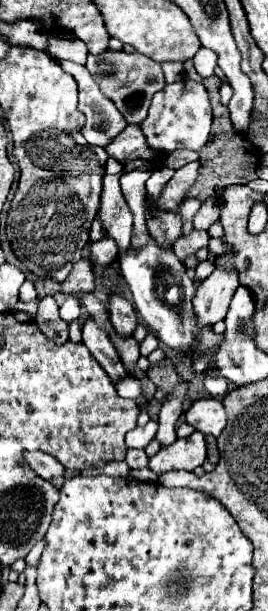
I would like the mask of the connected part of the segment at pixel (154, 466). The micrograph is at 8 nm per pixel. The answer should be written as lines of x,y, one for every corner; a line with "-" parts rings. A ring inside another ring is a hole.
194,432
188,438
178,438
168,446
162,446
158,454
150,458
150,470
156,474
164,474
170,470
186,470
202,466
206,460
206,442
200,432

